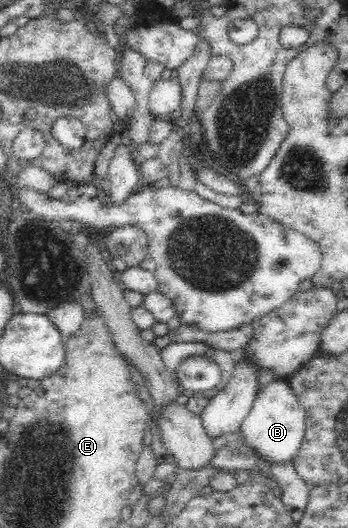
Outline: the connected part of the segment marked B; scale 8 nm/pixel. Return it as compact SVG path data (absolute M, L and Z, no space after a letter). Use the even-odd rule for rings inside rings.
M275 379L266 385L262 391L257 391L250 413L244 418L239 429L244 442L266 462L285 464L292 462L298 457L306 436L306 414L300 405L298 398L291 391L289 381Z

